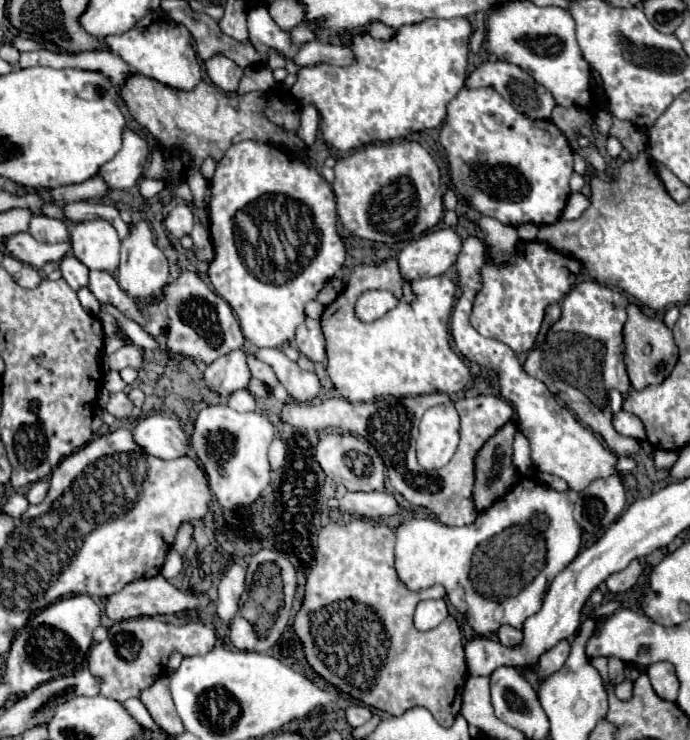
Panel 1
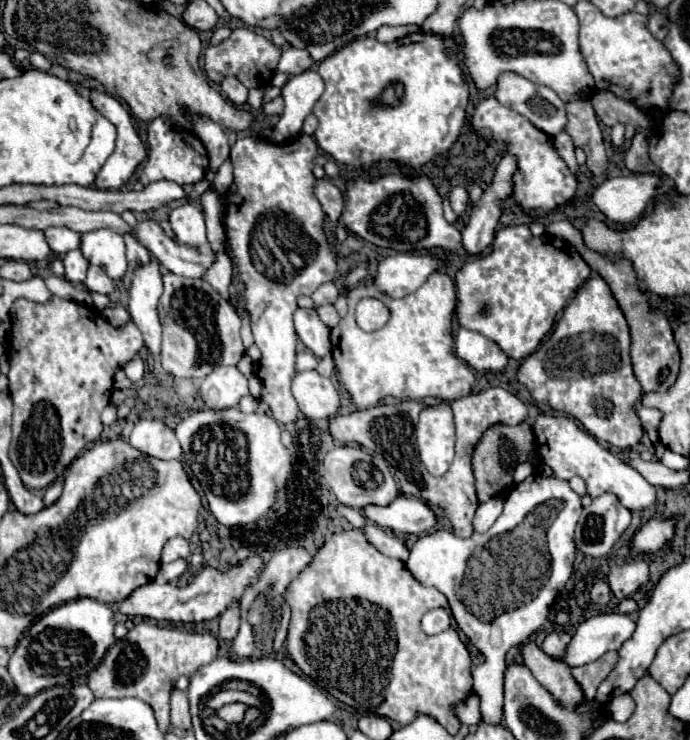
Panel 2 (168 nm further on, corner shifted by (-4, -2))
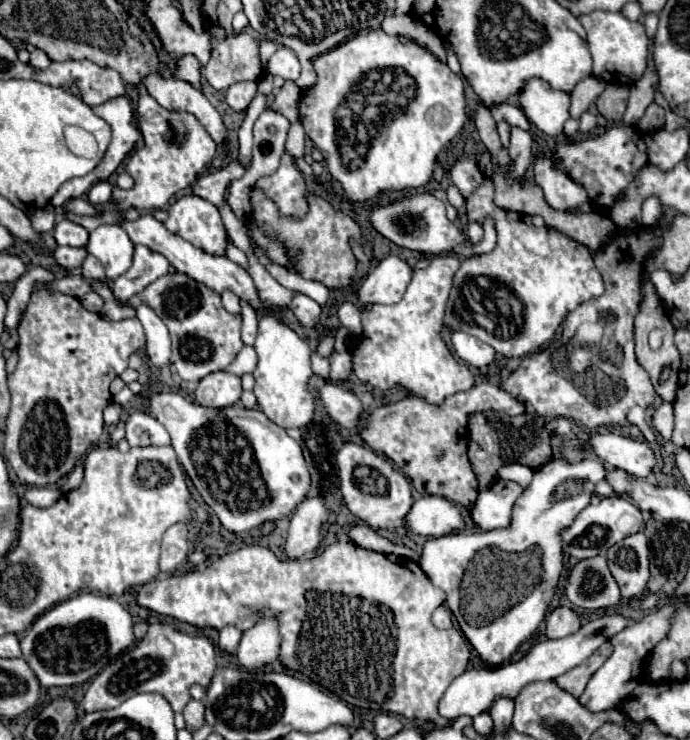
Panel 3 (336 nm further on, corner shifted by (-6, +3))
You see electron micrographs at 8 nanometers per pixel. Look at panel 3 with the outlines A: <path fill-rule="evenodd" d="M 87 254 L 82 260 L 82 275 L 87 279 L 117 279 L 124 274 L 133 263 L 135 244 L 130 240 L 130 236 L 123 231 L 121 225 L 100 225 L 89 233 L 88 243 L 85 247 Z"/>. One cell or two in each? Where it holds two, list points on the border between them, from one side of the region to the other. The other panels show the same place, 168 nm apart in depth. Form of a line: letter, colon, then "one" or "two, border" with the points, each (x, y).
A: two, border (87, 254), (90, 253), (102, 265), (105, 277)

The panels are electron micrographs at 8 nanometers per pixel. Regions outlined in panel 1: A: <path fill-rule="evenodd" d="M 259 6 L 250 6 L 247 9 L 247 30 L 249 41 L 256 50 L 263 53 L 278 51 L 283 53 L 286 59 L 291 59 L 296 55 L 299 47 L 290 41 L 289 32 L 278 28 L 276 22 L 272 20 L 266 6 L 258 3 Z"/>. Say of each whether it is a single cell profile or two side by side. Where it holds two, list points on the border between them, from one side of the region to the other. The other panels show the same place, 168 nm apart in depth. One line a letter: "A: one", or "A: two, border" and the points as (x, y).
A: one

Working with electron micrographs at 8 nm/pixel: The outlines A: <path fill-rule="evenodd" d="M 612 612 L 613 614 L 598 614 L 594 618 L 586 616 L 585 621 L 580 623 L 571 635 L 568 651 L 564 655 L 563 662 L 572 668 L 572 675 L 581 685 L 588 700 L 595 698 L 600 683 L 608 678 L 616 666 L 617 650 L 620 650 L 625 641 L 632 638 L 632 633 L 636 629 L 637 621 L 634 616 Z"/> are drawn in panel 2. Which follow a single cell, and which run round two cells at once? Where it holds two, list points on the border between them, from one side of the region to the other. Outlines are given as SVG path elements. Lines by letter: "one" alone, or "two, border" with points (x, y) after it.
A: two, border (616, 651), (606, 651), (597, 659), (572, 669)

